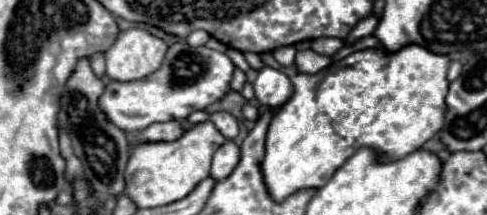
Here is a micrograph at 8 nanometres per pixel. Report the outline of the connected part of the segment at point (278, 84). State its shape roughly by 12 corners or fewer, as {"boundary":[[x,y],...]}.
{"boundary":[[269,66],[253,82],[259,104],[285,104],[293,94],[287,74]]}

